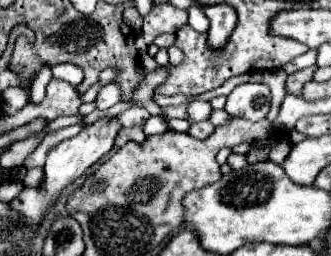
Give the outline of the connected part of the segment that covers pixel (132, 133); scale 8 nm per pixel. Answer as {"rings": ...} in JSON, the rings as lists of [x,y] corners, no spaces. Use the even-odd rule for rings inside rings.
{"rings":[[[122,128],[122,132],[120,132],[118,138],[116,138],[116,146],[120,148],[120,146],[126,144],[126,142],[142,144],[144,140],[146,140],[146,136],[142,134],[142,128]]]}

